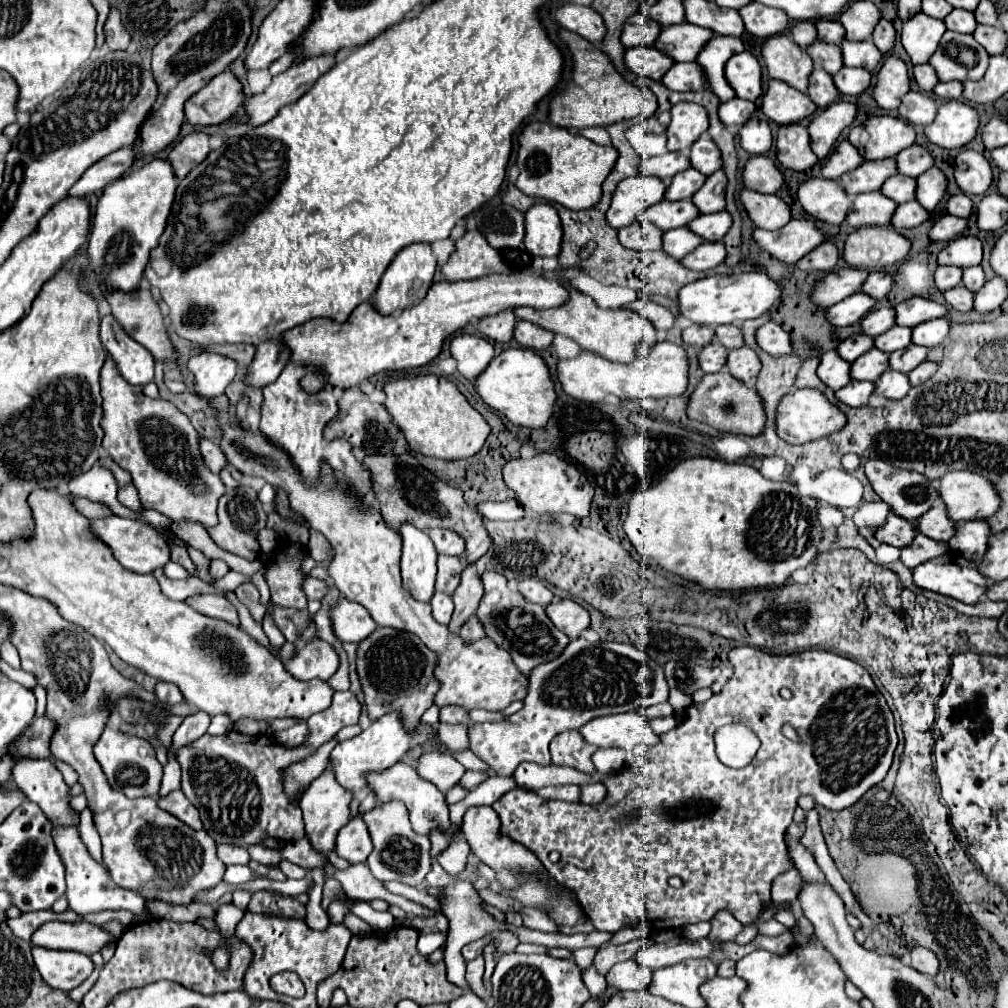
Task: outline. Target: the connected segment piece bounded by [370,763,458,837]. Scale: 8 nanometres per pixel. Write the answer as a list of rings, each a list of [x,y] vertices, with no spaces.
[[[398,763],[398,765],[394,765],[394,769],[386,769],[382,773],[370,773],[370,789],[376,793],[378,803],[386,803],[386,801],[394,801],[394,799],[406,803],[406,807],[410,811],[412,827],[420,835],[430,835],[434,829],[442,829],[442,833],[446,837],[454,837],[458,833],[454,823],[450,821],[450,809],[448,809],[444,793],[438,791],[430,781],[422,779],[412,765]]]

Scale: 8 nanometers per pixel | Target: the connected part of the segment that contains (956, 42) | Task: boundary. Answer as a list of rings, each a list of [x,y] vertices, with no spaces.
[[[946,31],[930,65],[938,71],[940,81],[978,81],[988,69],[988,59],[990,55],[972,35]]]

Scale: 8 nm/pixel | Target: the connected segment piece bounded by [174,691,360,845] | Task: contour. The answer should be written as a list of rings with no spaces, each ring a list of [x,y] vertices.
[[[352,691],[334,693],[332,705],[312,715],[306,725],[308,733],[298,747],[284,747],[274,743],[268,735],[244,735],[230,731],[224,735],[204,733],[194,743],[174,751],[182,767],[182,791],[198,809],[204,829],[216,843],[250,845],[262,843],[264,837],[298,841],[304,837],[300,797],[290,799],[284,791],[284,771],[310,757],[322,743],[330,741],[340,729],[356,725],[360,717],[360,703]]]

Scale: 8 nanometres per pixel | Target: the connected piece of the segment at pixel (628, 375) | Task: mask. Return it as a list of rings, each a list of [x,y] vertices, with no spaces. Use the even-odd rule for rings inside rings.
[[[656,343],[654,347],[640,347],[638,351],[638,359],[634,363],[614,363],[608,359],[602,359],[596,353],[590,351],[582,351],[576,359],[562,359],[558,363],[558,379],[562,383],[562,389],[580,401],[588,401],[588,403],[602,403],[608,395],[616,395],[618,399],[662,399],[662,397],[678,397],[682,393],[686,393],[688,389],[688,355],[686,349],[682,345],[676,343]]]

